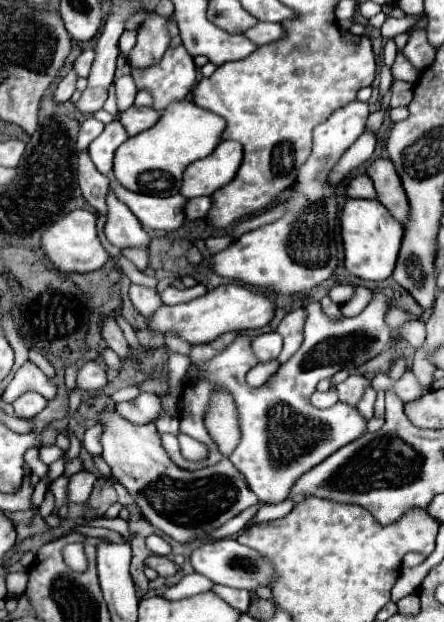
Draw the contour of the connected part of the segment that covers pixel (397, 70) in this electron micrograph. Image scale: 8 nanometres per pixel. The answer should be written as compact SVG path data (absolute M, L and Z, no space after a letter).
M397 53L391 73L393 73L393 79L401 79L401 81L409 81L409 83L415 83L419 77L419 71L413 65L409 65L409 61L403 57L403 53Z

